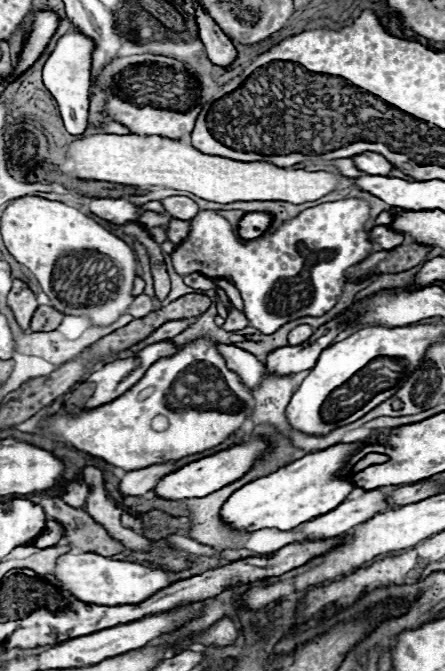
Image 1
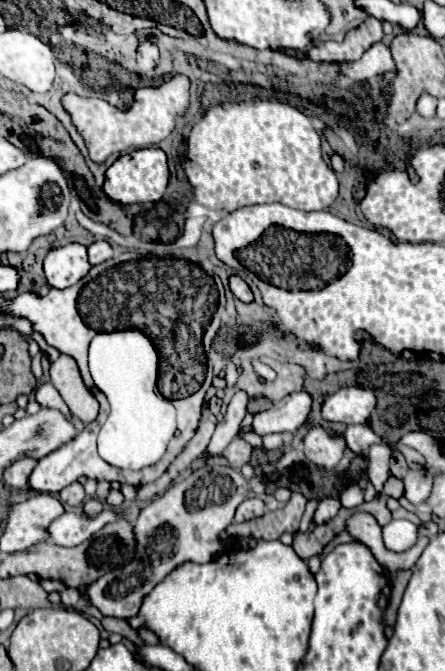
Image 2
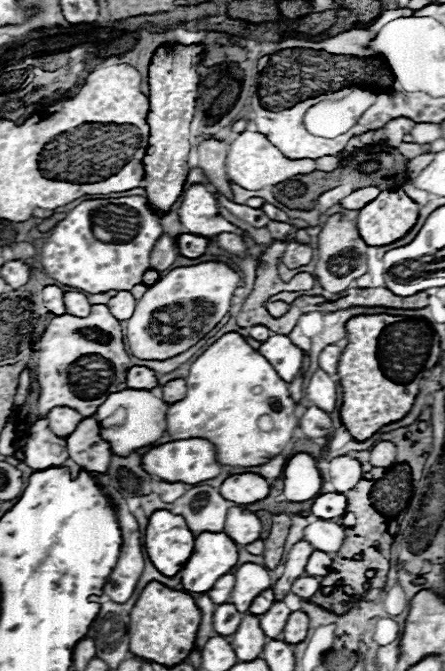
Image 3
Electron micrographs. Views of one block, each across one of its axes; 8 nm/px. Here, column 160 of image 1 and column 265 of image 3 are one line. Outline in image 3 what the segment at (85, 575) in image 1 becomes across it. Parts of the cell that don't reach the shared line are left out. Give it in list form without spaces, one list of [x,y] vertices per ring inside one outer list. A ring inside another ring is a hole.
[[[246,562],[236,570],[236,584],[234,590],[230,594],[230,604],[234,604],[238,608],[238,612],[248,612],[252,600],[264,592],[266,588],[272,586],[268,570],[264,566]]]

